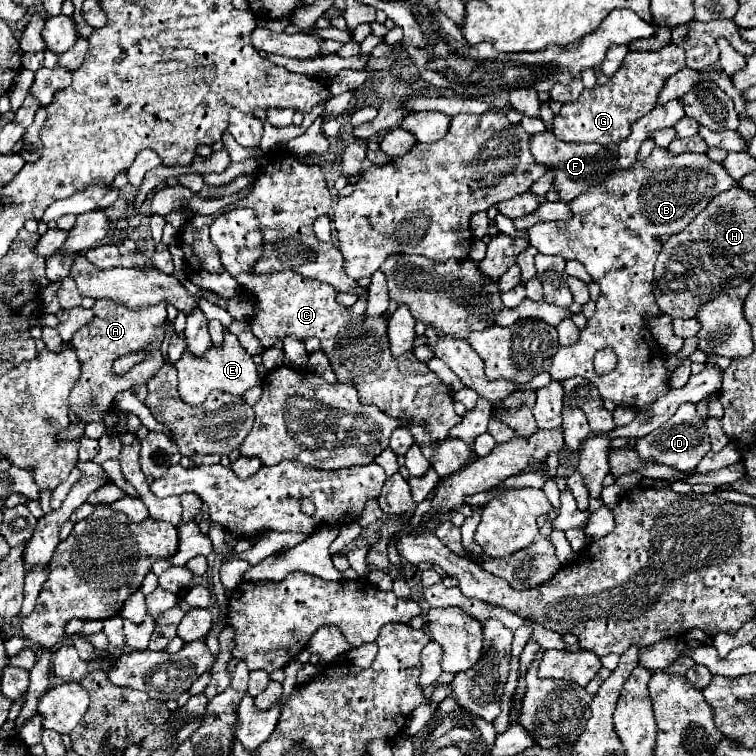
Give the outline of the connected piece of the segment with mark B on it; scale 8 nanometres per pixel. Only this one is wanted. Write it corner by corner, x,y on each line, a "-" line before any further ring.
654,147
652,153
646,159
636,161
636,167
630,167
628,171
616,171
610,175
604,183
598,187
592,187
590,191
578,195
570,207
572,207
572,219
568,221
556,221
556,223
536,223
528,229
530,245
536,247
544,255
560,255
564,259
576,259
580,261
586,271
594,277
594,281
600,285
602,293
596,301
596,313
588,319
588,325
580,331
580,339
574,345
560,347
552,359
552,381
566,381
570,377
586,377
592,381
592,359
598,349
612,347
612,351
618,357
618,365
608,375
596,375
594,385
600,391
602,399
610,399
616,405
628,405
638,415
646,415
648,407
660,399
660,395
666,395
670,387
670,371
666,367
666,359
660,355
658,343
654,341
648,317
660,317
660,307
656,307
654,297
654,263
658,259
658,253
662,245
674,235
684,229
706,205
712,197
716,197
722,191
728,191
736,181
722,169
720,163
714,163
708,159
708,155
700,153
680,153
672,155
668,149

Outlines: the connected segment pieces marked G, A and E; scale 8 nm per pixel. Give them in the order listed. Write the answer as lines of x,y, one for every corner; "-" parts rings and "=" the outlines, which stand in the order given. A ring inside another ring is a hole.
672,43
658,51
630,51
624,57
622,67
608,79
606,85
584,89
578,101
562,105
560,113
554,117
552,133
560,141
574,143
608,145
624,139
630,135
630,125
656,107
656,97
664,81
684,67
684,51
=
98,299
92,311
94,311
92,323
78,329
70,341
70,347
76,351
82,365
82,375
70,391
70,409
86,423
94,423
94,421
104,423
108,409
114,407
114,397
118,391
132,389
134,385
140,383
148,383
148,379
152,379
152,375
156,375
156,371
164,365
164,359
160,355
160,345
164,335
166,303
162,301
146,309
128,309
108,299
-
130,353
144,353
146,359
136,363
124,375
116,375
112,371
114,361
=
232,333
224,335
222,351
210,349
202,359
196,359
188,351
184,351
180,361
176,363
176,371
178,371
178,393
180,393
182,401
188,405
204,403
204,399
208,397
210,391
224,391
224,393
242,397
250,387
256,387
262,383
258,365
254,363
252,355
248,355
248,351
244,351
244,347
236,339
236,335
232,335

